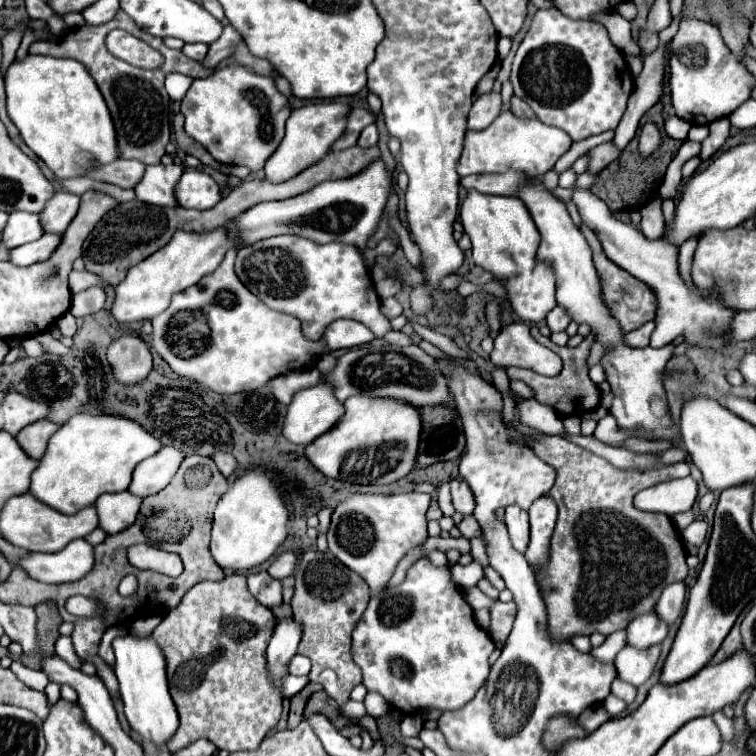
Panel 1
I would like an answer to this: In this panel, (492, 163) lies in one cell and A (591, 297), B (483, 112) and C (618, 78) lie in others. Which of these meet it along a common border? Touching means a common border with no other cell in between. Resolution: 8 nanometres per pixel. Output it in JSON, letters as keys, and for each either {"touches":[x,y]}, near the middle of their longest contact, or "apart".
{"A":{"touches":[499,173]},"B":{"touches":[488,125]},"C":{"touches":[555,127]}}

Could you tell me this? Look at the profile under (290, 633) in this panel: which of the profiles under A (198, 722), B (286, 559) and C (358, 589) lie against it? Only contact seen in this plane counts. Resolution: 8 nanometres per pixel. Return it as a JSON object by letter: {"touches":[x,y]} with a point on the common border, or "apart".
{"A":{"touches":[266,659]},"B":"apart","C":{"touches":[301,632]}}

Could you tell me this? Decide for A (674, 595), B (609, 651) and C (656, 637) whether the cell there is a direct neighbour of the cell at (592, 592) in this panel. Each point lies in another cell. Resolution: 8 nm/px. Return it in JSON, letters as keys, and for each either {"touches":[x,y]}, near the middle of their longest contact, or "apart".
{"A":{"touches":[663,590]},"B":{"touches":[615,631]},"C":{"touches":[637,616]}}

